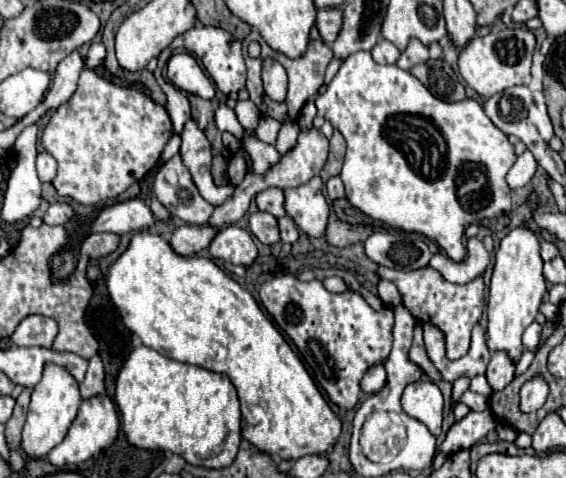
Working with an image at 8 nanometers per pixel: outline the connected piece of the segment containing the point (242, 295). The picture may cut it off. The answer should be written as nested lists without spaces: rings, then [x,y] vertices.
[[[149,231],[135,233],[127,251],[109,267],[107,291],[119,309],[125,327],[139,335],[143,345],[179,363],[191,363],[229,375],[241,401],[241,435],[261,453],[279,455],[285,461],[297,461],[305,455],[325,455],[335,447],[341,435],[341,421],[323,399],[298,354],[263,315],[253,295],[235,283],[211,259],[181,257],[163,237]]]

